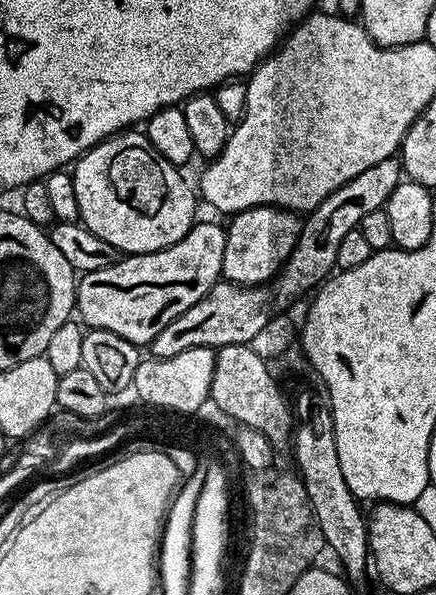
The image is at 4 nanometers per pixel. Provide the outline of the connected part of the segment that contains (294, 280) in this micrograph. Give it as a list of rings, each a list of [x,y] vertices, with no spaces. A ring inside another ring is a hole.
[[[391,158],[376,162],[376,166],[368,166],[368,170],[356,174],[352,182],[344,182],[340,190],[333,191],[302,220],[296,246],[277,276],[264,284],[249,286],[229,282],[214,284],[212,290],[208,290],[208,294],[196,302],[196,306],[188,306],[180,318],[172,318],[172,322],[168,322],[168,326],[156,334],[156,338],[148,345],[149,355],[154,358],[172,358],[172,354],[184,354],[184,350],[189,348],[217,350],[233,344],[249,345],[272,318],[287,315],[291,311],[289,308],[301,296],[309,297],[335,271],[340,238],[344,238],[348,230],[357,228],[367,214],[372,214],[372,210],[385,208],[388,194],[396,190],[402,179],[404,173],[401,163]]]

